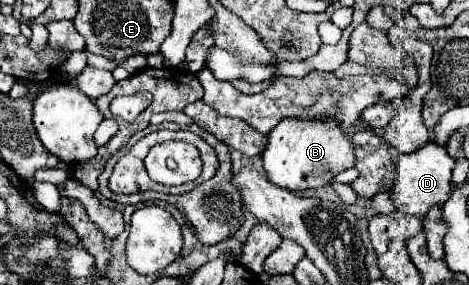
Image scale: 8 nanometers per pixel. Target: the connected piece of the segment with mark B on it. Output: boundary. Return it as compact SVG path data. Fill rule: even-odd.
M281 121L269 135L267 147L261 153L263 161L269 161L269 179L275 185L293 191L319 189L333 181L339 171L355 165L353 147L347 133L341 133L333 121Z

